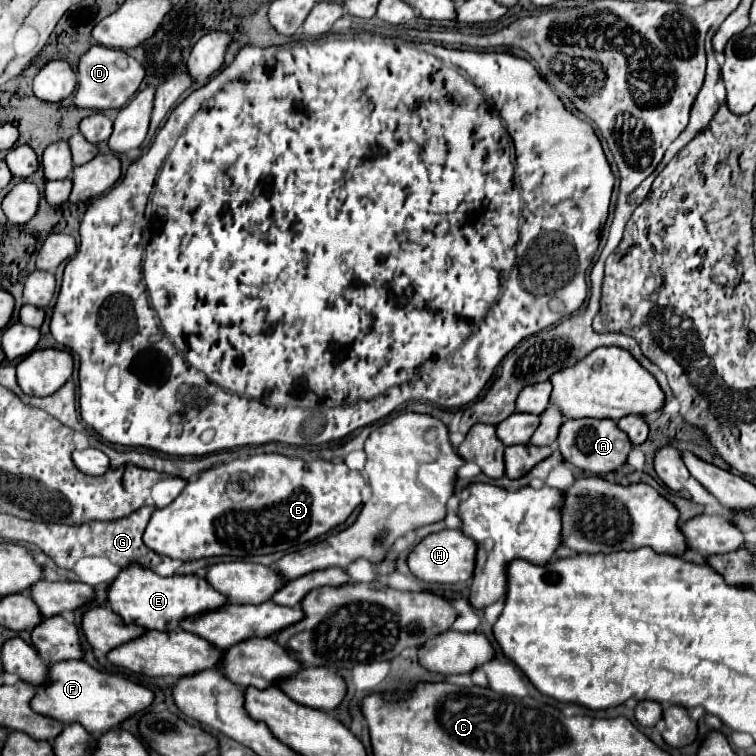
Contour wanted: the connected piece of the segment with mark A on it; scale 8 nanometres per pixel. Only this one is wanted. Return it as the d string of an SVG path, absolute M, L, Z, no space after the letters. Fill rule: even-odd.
M567 419L559 429L557 445L565 461L595 475L605 475L621 467L633 449L627 435L623 435L623 431L619 431L617 423L611 419Z

